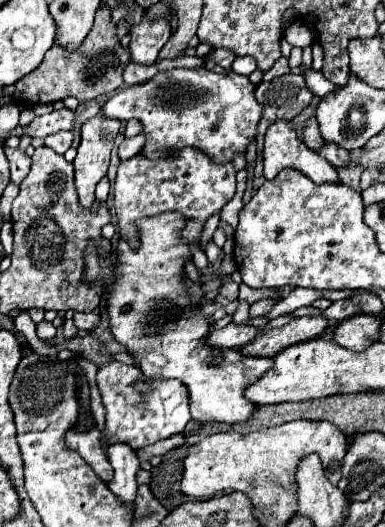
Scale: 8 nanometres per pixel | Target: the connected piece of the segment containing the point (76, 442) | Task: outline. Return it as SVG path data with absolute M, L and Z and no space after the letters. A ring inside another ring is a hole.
M96 427L88 429L88 431L76 431L76 429L68 431L66 433L66 445L70 449L74 449L94 469L94 473L102 481L112 479L112 465L108 463L108 457L102 451L100 431Z

